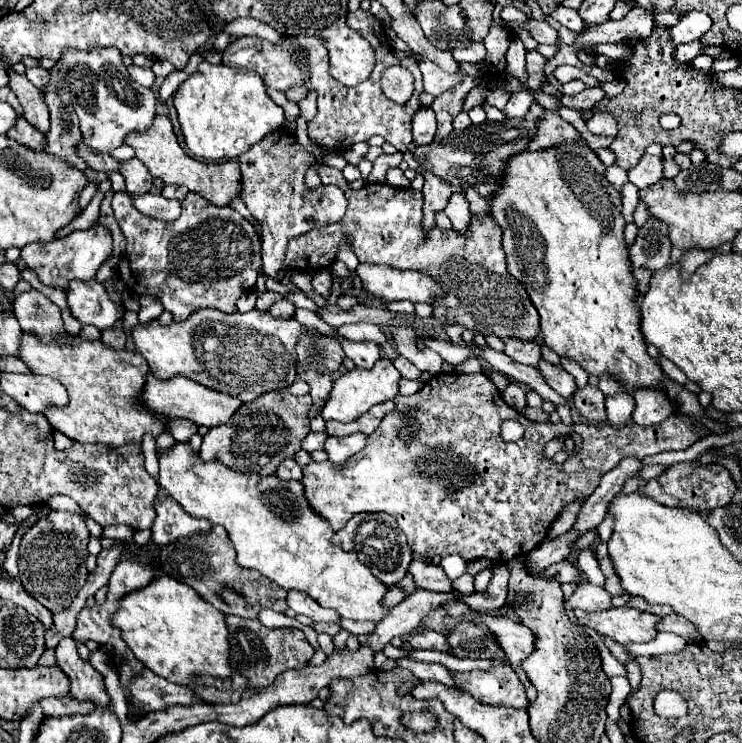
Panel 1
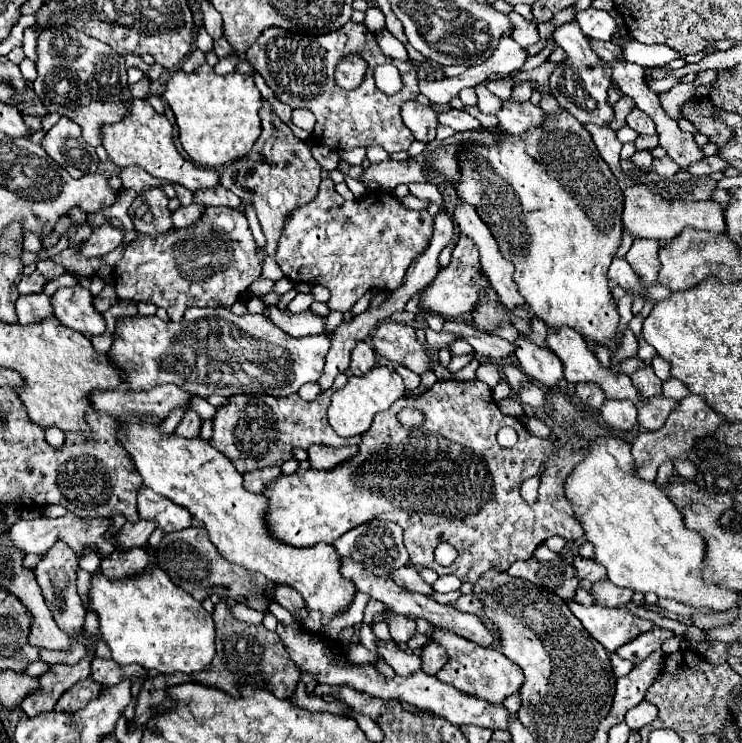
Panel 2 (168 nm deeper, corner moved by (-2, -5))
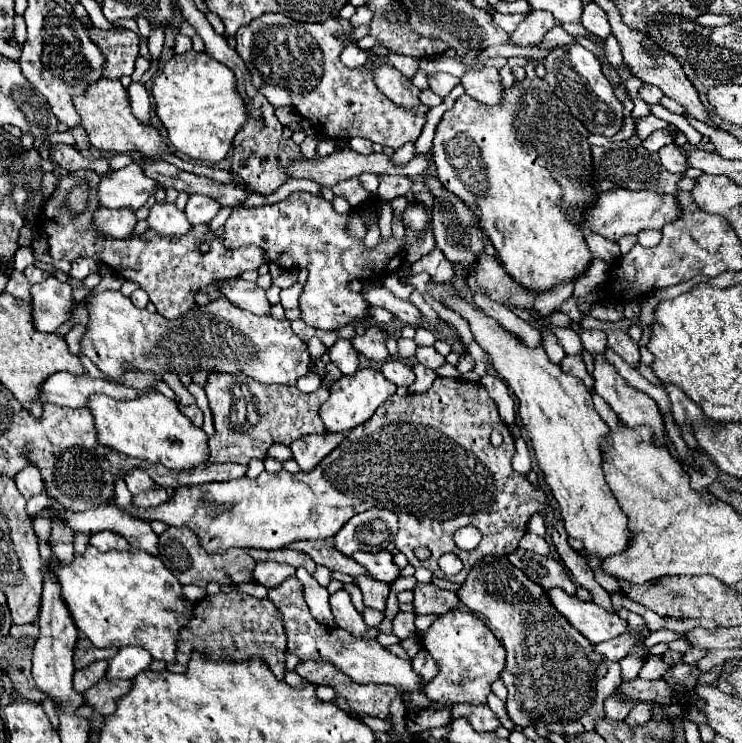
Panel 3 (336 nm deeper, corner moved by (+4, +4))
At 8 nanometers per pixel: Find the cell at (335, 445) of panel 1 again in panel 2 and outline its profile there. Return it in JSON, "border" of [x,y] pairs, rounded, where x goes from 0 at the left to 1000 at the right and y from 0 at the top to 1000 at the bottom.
{"border":[[[423,599],[415,604],[415,620],[420,631],[447,631],[458,626],[464,618],[477,615],[482,610],[480,599],[464,599],[464,602],[439,602],[439,599]]]}

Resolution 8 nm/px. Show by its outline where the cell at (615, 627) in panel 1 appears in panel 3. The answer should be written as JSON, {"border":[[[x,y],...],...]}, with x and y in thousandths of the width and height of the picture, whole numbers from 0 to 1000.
{"border":[[[747,791],[739,794],[739,802],[749,821],[763,829],[763,834],[782,848],[798,867],[809,867],[833,853],[846,851],[846,837],[833,826],[809,818],[801,810],[779,808],[776,802],[765,802],[760,794]]]}

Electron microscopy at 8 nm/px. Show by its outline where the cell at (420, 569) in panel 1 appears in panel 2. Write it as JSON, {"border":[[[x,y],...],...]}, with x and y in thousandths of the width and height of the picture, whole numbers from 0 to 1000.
{"border":[[[547,760],[547,763],[539,763],[539,769],[531,769],[528,771],[528,782],[542,790],[542,793],[550,793],[550,795],[558,795],[558,798],[569,798],[569,801],[582,801],[585,793],[582,787],[571,785],[563,774],[563,766],[558,766],[555,760]]]}

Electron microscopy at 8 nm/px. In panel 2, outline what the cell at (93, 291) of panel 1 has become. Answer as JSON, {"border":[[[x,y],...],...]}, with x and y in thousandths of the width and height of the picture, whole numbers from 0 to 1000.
{"border":[[[111,384],[81,386],[67,402],[73,413],[73,427],[81,432],[81,437],[113,451],[140,448],[143,435],[124,410],[124,394]]]}

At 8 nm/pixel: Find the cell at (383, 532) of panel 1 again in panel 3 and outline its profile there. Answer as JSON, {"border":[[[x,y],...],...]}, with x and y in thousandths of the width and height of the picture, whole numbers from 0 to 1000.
{"border":[[[499,684],[472,697],[472,703],[458,711],[447,729],[466,748],[474,748],[477,743],[512,743],[531,729],[534,716],[536,694],[531,689]]]}

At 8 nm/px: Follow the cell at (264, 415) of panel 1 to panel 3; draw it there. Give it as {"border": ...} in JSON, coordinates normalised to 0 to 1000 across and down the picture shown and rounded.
{"border":[[[286,501],[280,506],[280,514],[275,520],[280,541],[283,541],[283,552],[288,560],[288,587],[280,592],[283,600],[283,619],[286,622],[321,622],[321,624],[334,624],[337,619],[348,616],[356,619],[364,600],[377,595],[391,600],[399,590],[407,590],[412,584],[439,584],[434,565],[429,563],[429,549],[434,546],[434,541],[442,533],[439,522],[429,522],[420,530],[407,530],[402,528],[402,522],[396,520],[356,520],[348,517],[345,511],[329,506],[329,503],[296,503],[296,501]]]}

